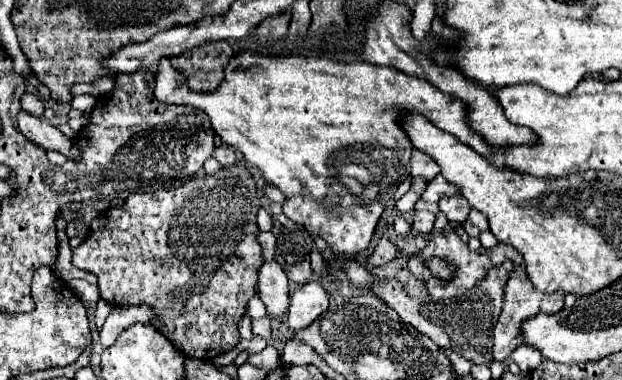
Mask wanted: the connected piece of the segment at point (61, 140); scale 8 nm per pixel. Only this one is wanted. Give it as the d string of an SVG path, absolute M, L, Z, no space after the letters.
M20 112L18 114L18 124L20 124L20 132L28 140L38 144L40 148L56 150L56 152L64 154L68 160L80 160L80 150L76 148L76 142L72 138L66 138L48 120L34 118L34 116L26 114L26 112Z

